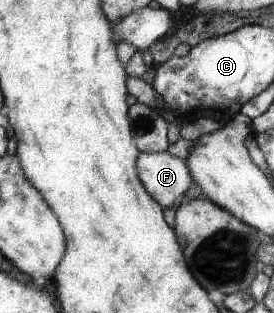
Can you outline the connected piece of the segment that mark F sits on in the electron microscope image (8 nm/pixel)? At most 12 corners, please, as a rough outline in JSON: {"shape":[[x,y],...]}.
{"shape":[[167,151],[140,153],[143,187],[175,209],[194,182],[184,160]]}

